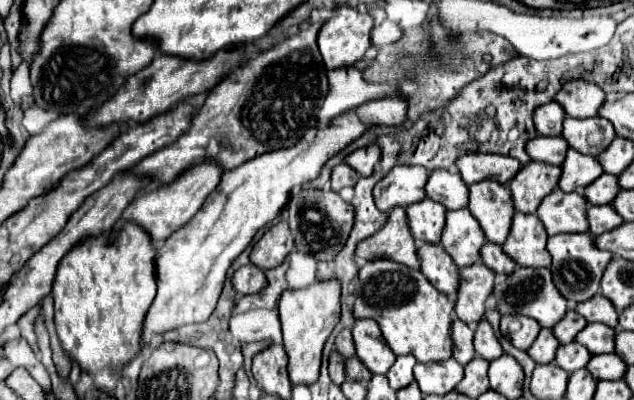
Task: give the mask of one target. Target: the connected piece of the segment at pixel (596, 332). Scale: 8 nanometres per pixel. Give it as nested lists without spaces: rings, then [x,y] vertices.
[[[589,323],[581,335],[575,337],[581,345],[585,345],[593,355],[597,353],[613,353],[613,327],[605,327],[603,323]]]

